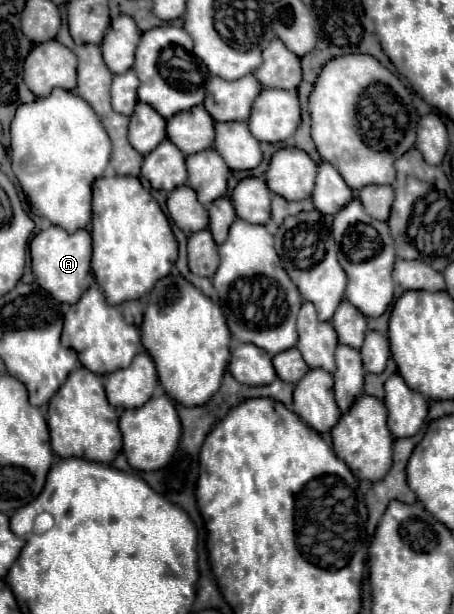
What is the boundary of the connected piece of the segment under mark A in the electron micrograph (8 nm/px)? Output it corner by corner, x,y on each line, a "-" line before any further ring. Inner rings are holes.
51,225
49,229
37,233
29,245
31,253
31,269
39,287
45,287
59,303
77,303
81,295
89,289
91,275
91,235
87,229
67,233
65,229

